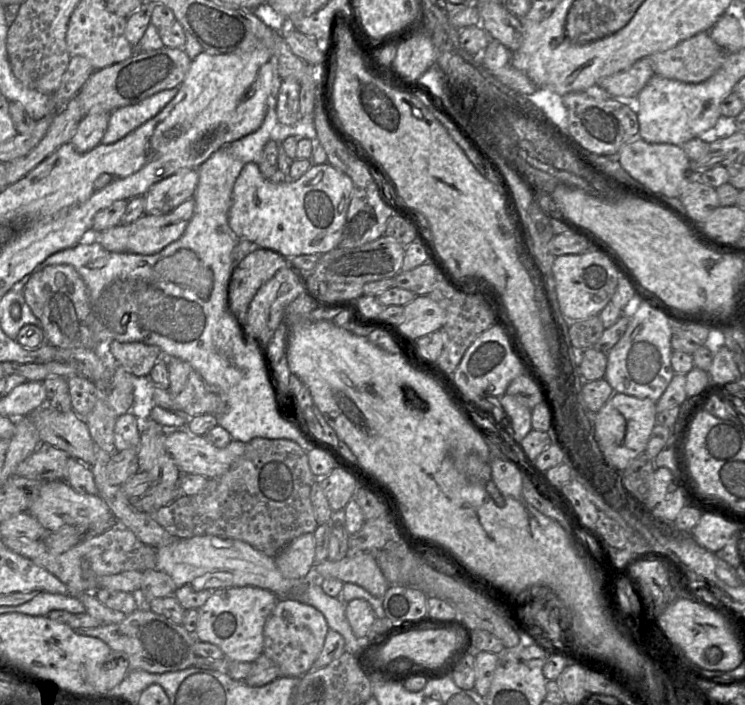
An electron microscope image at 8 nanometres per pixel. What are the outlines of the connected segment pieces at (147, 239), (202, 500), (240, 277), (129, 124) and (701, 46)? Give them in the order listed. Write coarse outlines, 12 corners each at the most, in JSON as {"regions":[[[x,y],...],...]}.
{"regions":[[[194,198],[96,234],[106,250],[150,255],[185,231]],[[256,437],[200,492],[148,514],[176,538],[275,557],[316,530],[296,442]],[[256,248],[237,263],[229,310],[244,324],[258,288],[285,267],[280,254]],[[163,90],[112,111],[101,144],[117,142],[156,116],[177,95]],[[701,32],[649,58],[654,75],[701,83],[726,52]]]}

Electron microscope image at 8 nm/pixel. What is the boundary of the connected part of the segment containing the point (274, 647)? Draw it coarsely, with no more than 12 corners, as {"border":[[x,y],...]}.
{"border":[[279,598],[264,651],[280,677],[301,678],[329,630],[324,615]]}

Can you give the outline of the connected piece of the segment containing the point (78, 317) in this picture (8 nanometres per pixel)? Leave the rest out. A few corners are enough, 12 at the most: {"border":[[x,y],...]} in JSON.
{"border":[[73,266],[34,272],[22,294],[45,343],[96,348]]}

